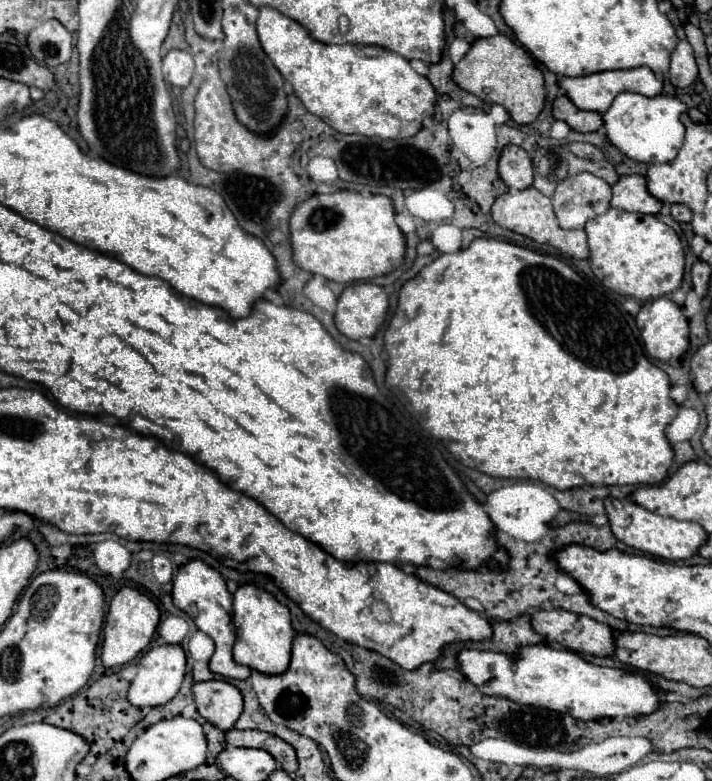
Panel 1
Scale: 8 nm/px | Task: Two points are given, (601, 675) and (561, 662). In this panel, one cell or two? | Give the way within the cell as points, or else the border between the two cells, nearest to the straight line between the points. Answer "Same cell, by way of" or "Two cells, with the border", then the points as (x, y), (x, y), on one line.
Same cell, by way of (580, 664)

